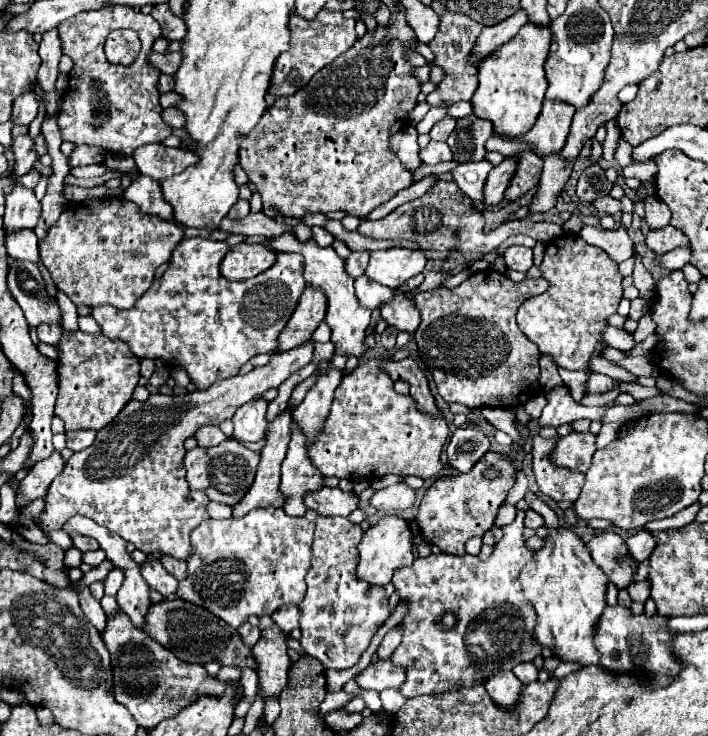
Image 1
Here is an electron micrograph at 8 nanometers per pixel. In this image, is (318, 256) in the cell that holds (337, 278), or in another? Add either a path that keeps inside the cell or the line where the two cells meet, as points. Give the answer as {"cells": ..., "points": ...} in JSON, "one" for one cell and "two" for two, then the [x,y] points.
{"cells":"one","points":[[331,265]]}

